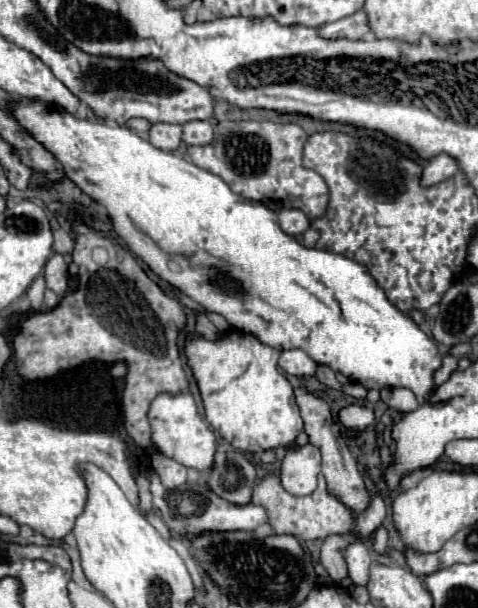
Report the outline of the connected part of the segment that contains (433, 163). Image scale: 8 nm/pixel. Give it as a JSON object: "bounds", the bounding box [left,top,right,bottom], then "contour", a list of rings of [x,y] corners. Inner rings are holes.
{"bounds":[420,155,458,187],"contour":[[[438,155],[438,157],[434,157],[426,163],[426,167],[422,171],[422,177],[420,177],[420,185],[422,187],[438,185],[438,183],[446,181],[448,177],[452,177],[456,171],[458,171],[458,165],[452,157]]]}

